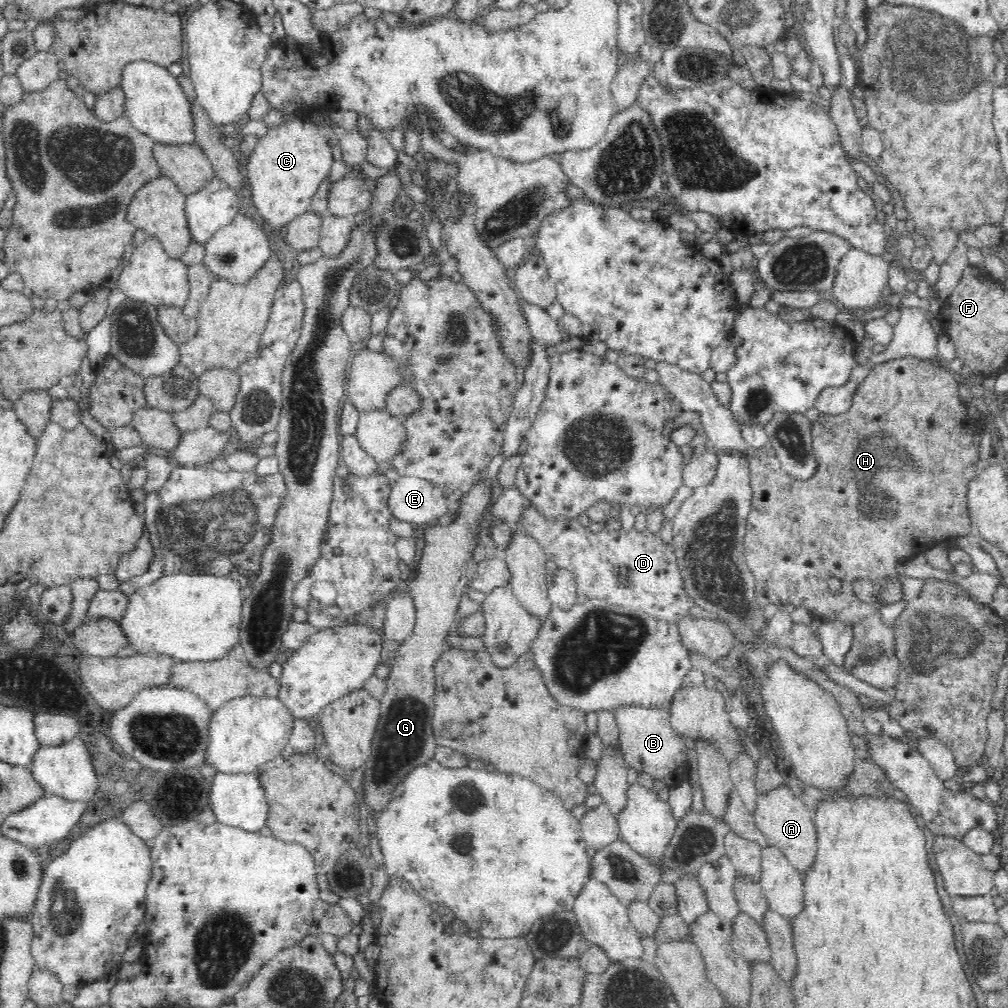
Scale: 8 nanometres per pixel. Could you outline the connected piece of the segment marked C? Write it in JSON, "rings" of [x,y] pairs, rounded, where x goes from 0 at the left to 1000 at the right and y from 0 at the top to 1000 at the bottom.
{"rings":[[[290,117],[266,129],[250,150],[244,164],[256,211],[266,227],[277,227],[307,210],[310,196],[314,192],[317,183],[326,176],[332,160],[319,126]]]}

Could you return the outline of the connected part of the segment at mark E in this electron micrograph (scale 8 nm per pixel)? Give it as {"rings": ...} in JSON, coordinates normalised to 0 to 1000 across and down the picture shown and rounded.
{"rings":[[[398,472],[393,478],[387,479],[386,503],[388,510],[396,516],[421,522],[423,519],[434,518],[444,513],[444,501],[445,494],[441,492],[439,486],[426,476]]]}

